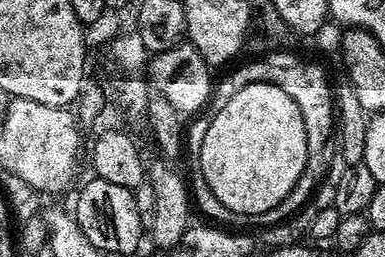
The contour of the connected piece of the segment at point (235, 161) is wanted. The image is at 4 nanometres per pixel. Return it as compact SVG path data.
M256 82L239 88L216 109L211 124L200 135L199 170L211 192L233 213L254 216L275 208L295 188L307 164L307 128L303 128L299 104L283 88Z

